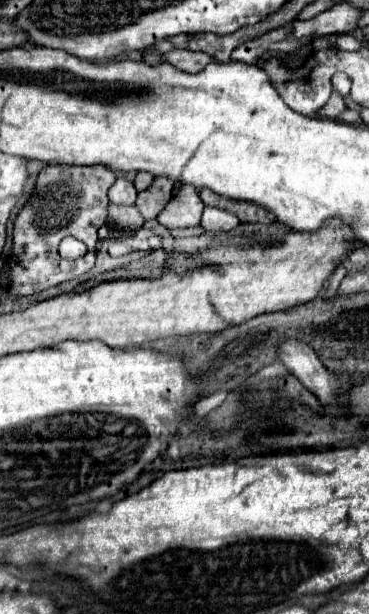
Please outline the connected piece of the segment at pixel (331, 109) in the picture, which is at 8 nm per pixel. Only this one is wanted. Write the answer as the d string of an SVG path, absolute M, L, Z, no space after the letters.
M334 91L334 95L332 95L332 99L320 109L320 117L330 117L330 119L336 119L340 113L344 113L348 107L344 105L344 101L342 101L342 97L340 97L340 93L336 93Z

